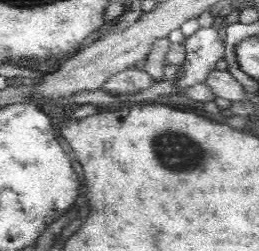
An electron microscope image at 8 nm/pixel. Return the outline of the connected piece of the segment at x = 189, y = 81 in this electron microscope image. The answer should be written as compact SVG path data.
M201 27L185 39L185 61L182 62L184 76L174 82L171 95L183 95L184 90L197 83L204 83L217 63L224 59L225 47L220 36L215 36L211 27Z

